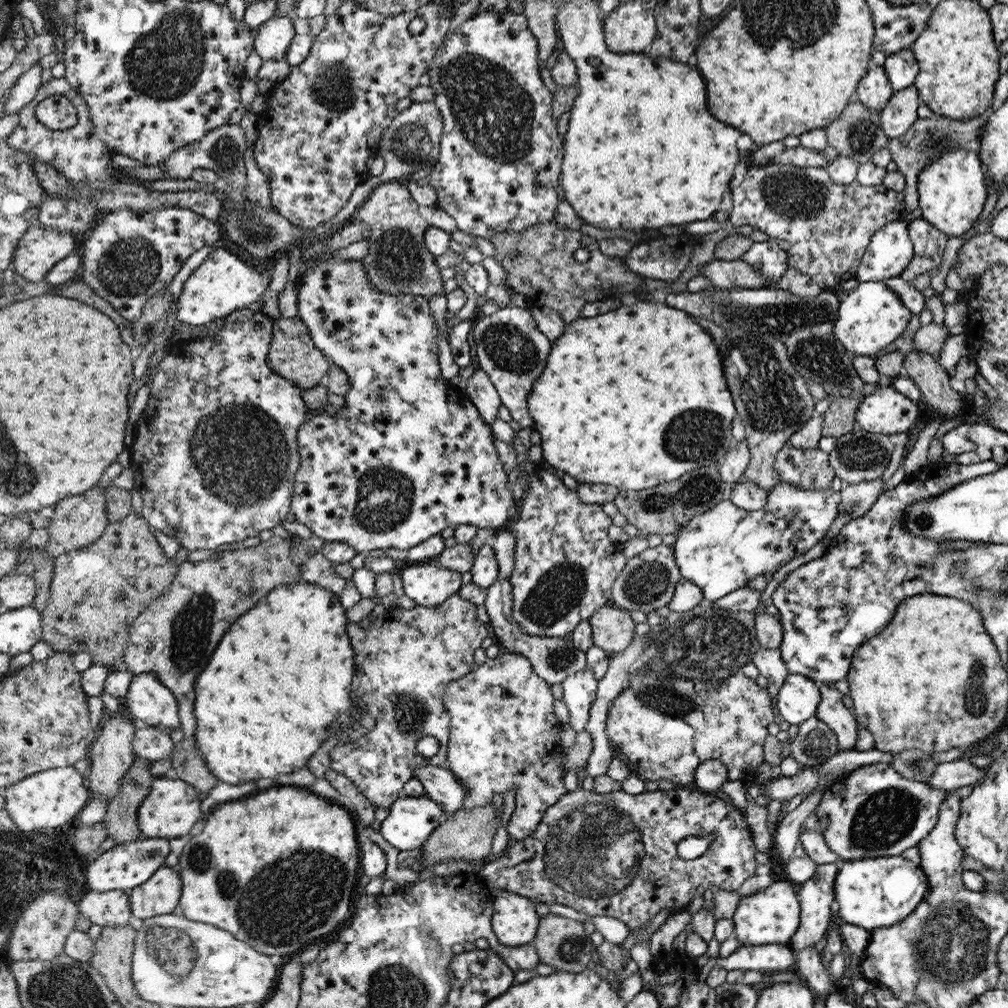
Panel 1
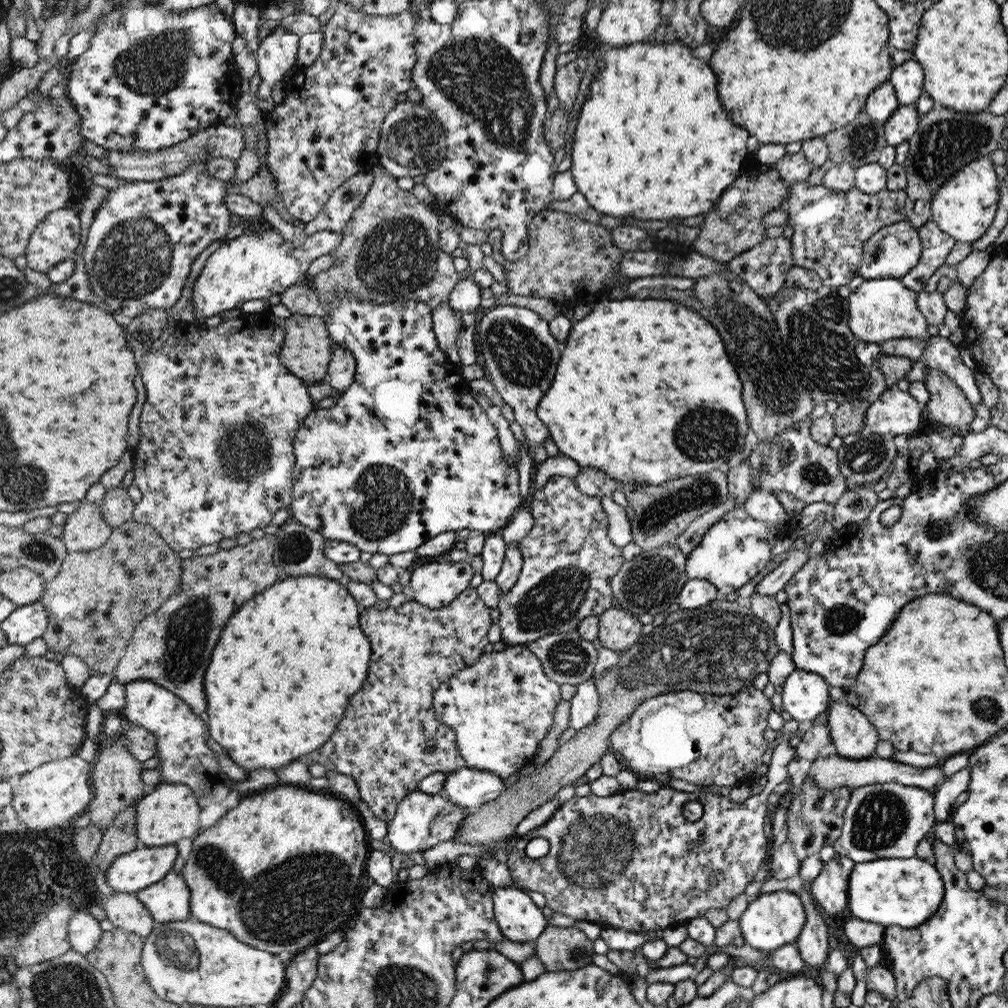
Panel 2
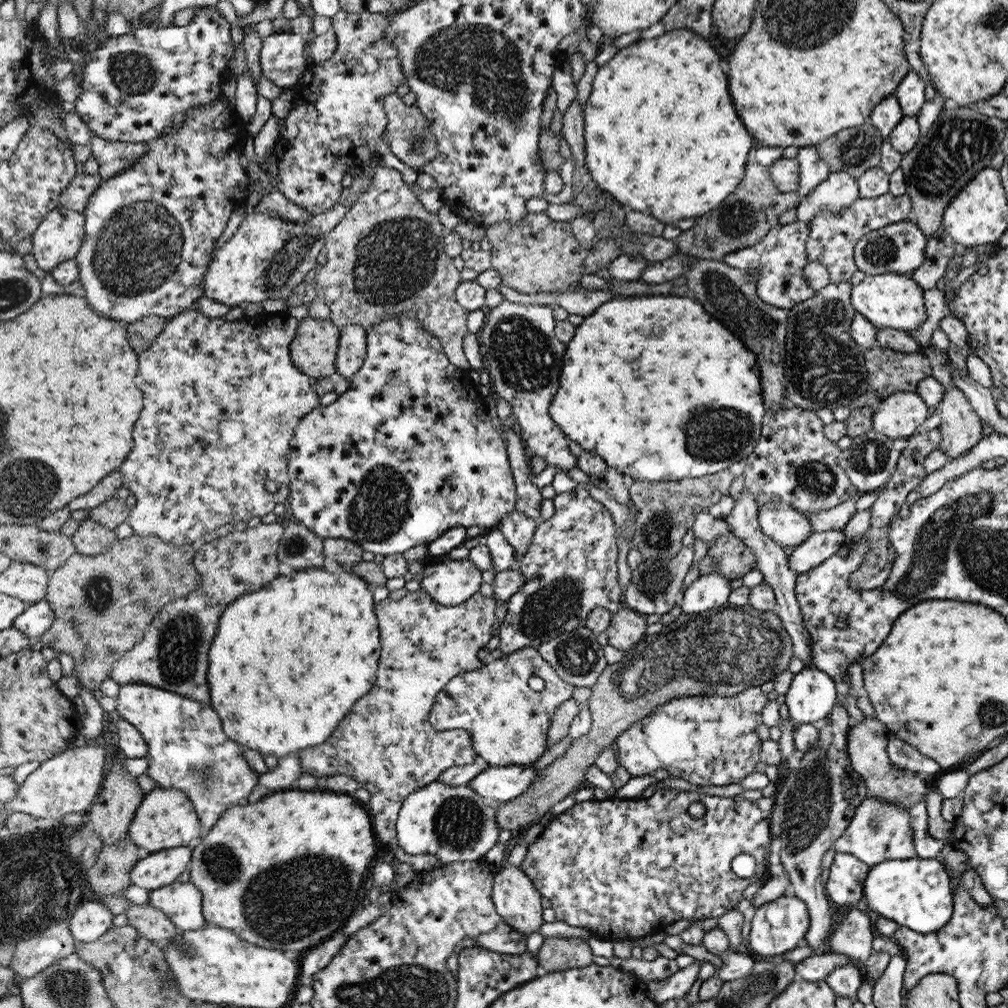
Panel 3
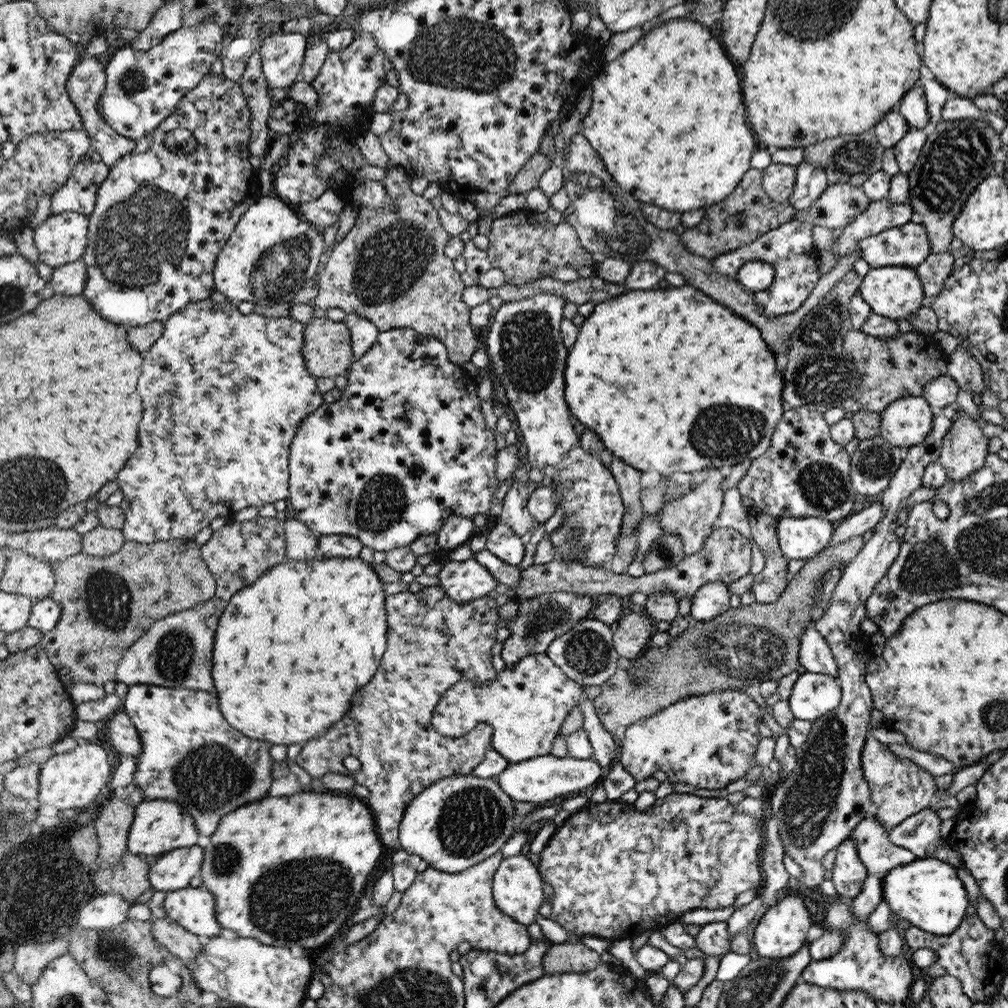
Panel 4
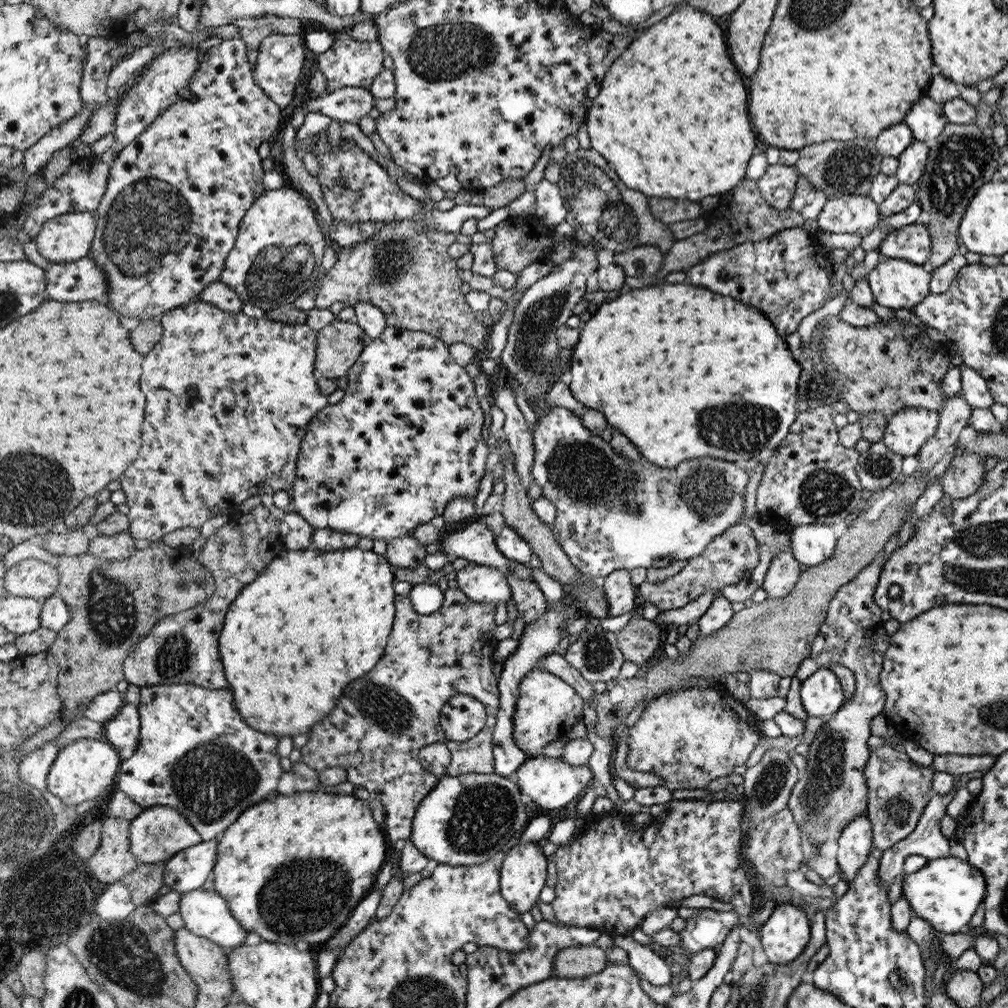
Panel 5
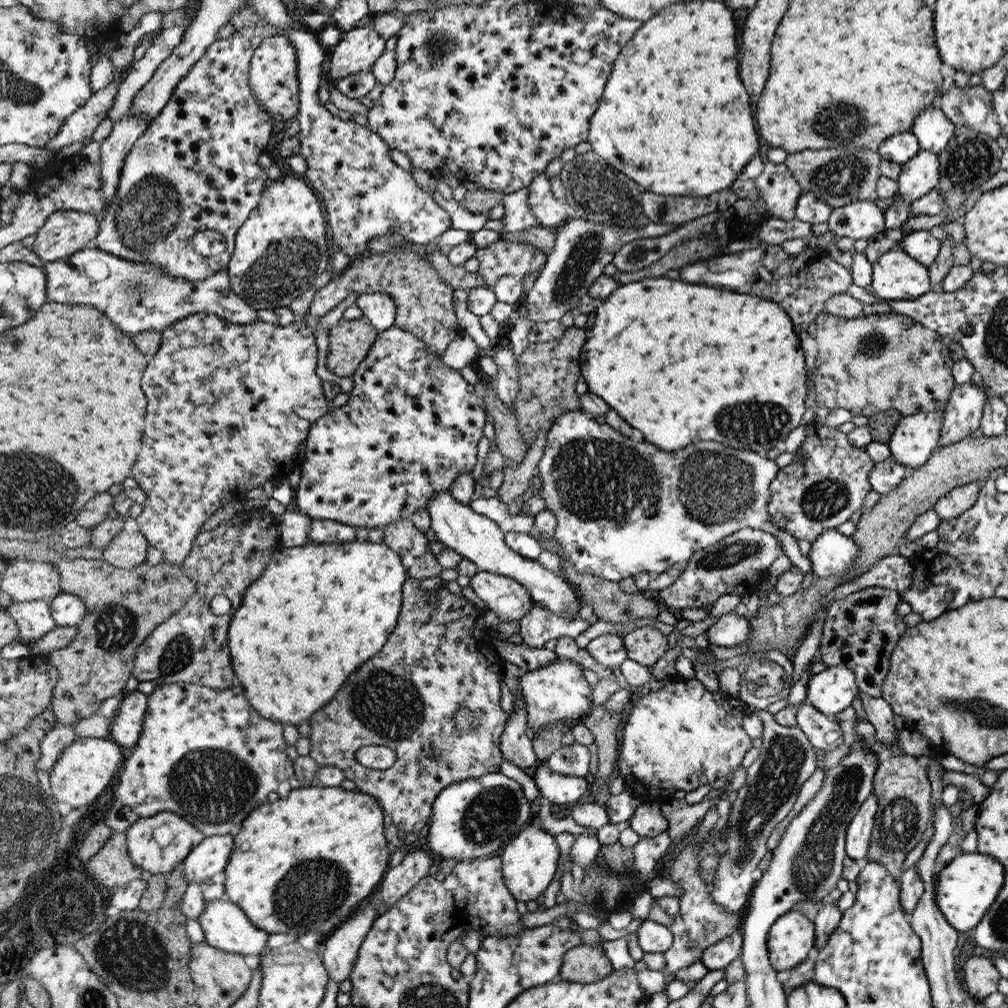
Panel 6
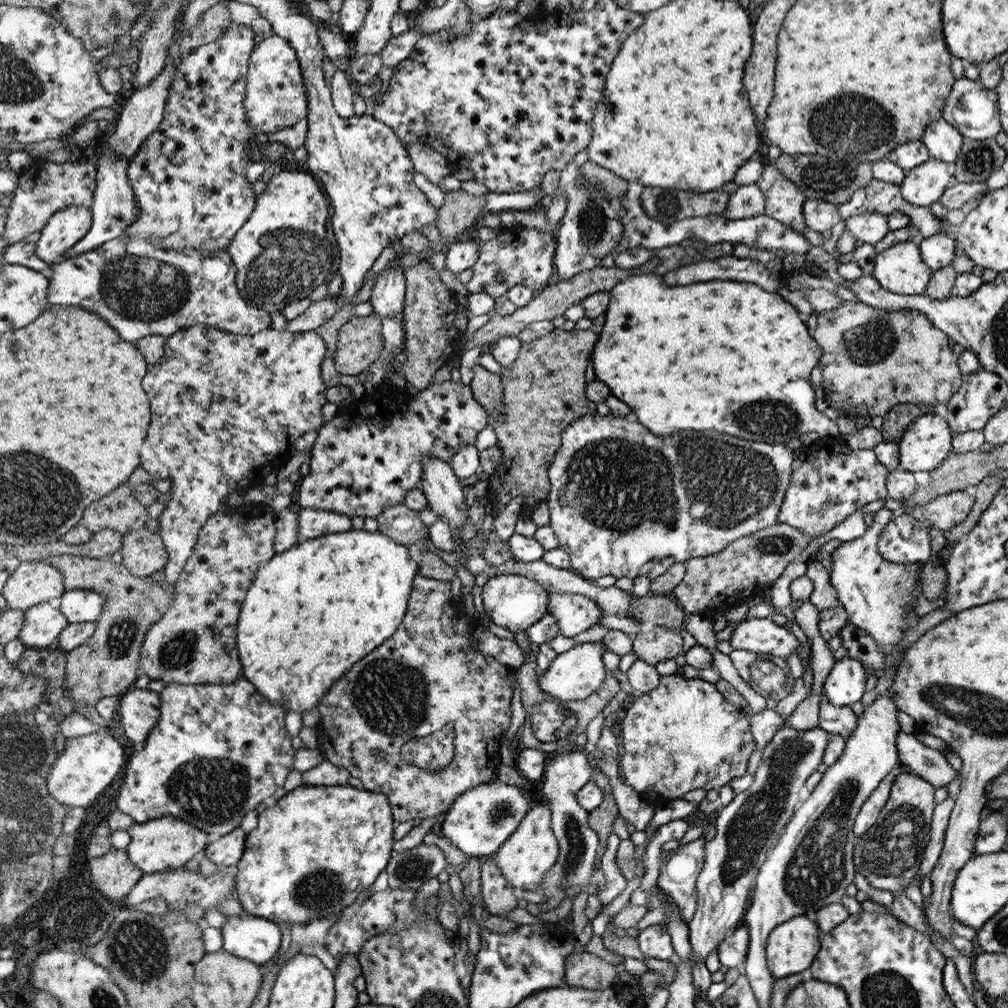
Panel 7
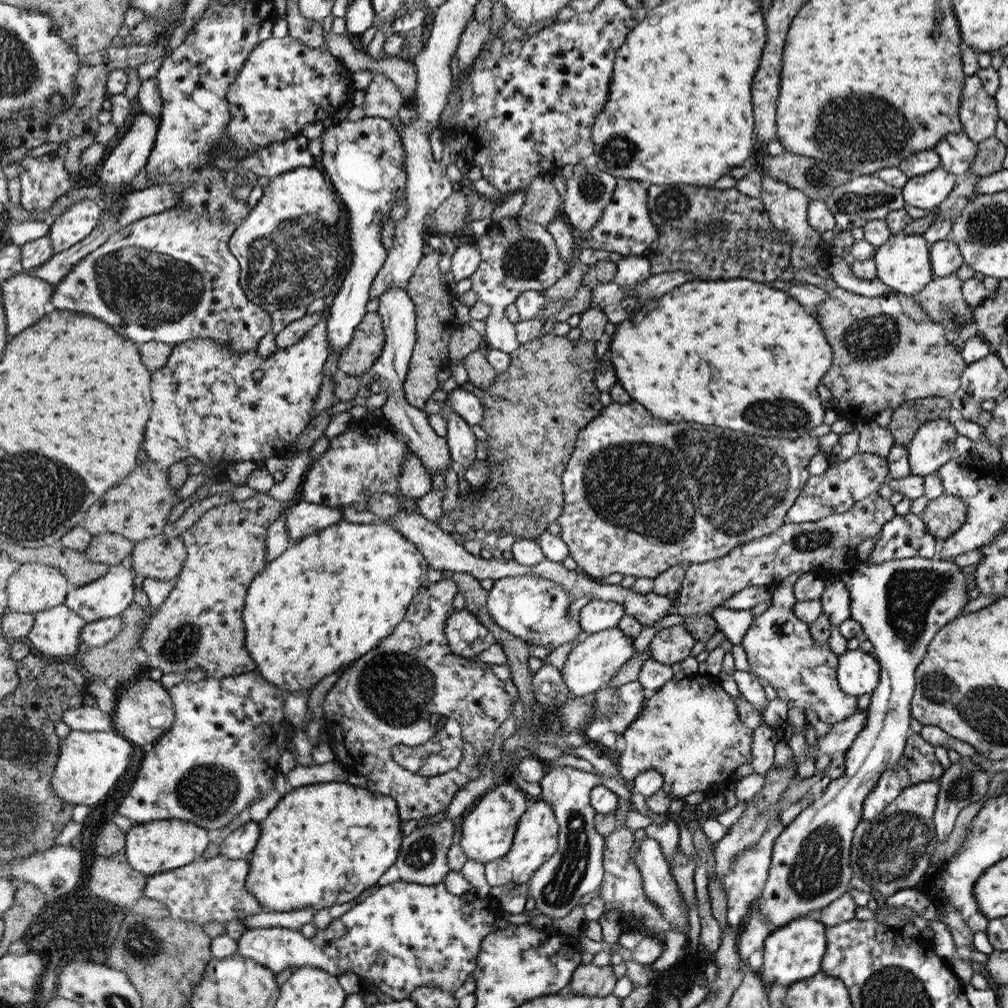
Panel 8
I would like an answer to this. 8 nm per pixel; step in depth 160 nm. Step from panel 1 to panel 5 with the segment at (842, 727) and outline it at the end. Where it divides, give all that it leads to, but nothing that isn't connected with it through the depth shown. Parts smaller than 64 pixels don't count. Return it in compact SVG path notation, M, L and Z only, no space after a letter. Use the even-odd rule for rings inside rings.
M886 744L869 754L864 773L869 800L867 817L873 825L873 846L884 852L916 828L934 793L934 770L915 763L903 750Z

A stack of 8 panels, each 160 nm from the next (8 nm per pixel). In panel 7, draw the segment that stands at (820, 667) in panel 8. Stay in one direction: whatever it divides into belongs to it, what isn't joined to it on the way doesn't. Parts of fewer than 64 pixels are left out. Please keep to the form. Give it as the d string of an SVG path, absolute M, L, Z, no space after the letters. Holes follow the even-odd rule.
M770 617L743 620L734 628L729 641L734 650L755 652L767 659L780 656L787 661L792 652L801 649L796 636ZM821 692L820 729L846 738L857 728L857 724L858 717L850 706L834 706Z

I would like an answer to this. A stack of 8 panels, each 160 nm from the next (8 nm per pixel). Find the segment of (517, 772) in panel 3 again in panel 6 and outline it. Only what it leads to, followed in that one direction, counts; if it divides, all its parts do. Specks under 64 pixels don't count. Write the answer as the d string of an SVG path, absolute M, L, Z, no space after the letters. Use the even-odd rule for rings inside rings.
M540 763L529 771L541 796L554 804L578 802L588 790L585 777L563 775L554 772L547 763Z

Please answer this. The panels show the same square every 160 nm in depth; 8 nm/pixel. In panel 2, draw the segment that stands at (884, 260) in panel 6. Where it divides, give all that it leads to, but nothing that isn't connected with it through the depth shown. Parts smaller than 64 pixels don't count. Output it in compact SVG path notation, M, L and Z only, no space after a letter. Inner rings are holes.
M898 278L865 279L849 294L848 326L851 333L864 342L881 345L893 338L919 338L930 340L928 320L917 306L917 291L910 290ZM952 342L950 344L932 344L932 346L927 343L922 359L928 367L947 374L965 393L966 399L971 404L982 404L980 391L976 386L976 379L974 379L975 372L962 363L959 355L960 347Z

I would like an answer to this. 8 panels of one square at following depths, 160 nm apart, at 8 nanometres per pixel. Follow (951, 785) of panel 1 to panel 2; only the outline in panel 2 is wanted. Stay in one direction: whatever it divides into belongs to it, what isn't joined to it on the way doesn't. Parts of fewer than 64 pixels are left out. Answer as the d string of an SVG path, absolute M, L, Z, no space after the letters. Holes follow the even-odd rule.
M838 753L830 754L825 758L818 757L810 765L809 770L805 773L799 781L795 781L788 777L782 783L778 784L773 790L784 797L788 794L793 785L803 786L804 779L811 776L813 780L817 781L817 784L825 790L834 790L838 787L849 787L852 789L866 786L869 784L884 784L887 782L898 782L904 786L917 786L925 788L927 791L934 791L935 786L940 786L948 777L945 770L941 767L941 763L934 765L933 767L918 768L903 763L898 763L892 759L883 759L878 756L873 758L862 759L862 760L850 760L841 757Z

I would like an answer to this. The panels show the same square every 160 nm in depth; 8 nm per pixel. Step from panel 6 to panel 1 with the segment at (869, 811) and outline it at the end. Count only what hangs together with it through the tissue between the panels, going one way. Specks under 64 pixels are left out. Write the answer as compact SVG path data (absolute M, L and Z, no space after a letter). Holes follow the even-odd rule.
M840 862L826 863L816 866L814 877L797 887L800 895L800 924L796 934L788 946L793 949L808 949L822 945L827 935L828 923L836 918L835 905L837 902L837 878L838 870L841 869Z

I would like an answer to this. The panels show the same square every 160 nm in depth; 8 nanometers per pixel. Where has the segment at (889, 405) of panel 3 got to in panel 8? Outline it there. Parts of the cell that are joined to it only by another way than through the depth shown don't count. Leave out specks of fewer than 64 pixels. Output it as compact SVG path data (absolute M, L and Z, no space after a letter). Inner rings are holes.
M948 419L928 421L918 428L908 444L907 452L910 471L925 477L935 474L950 460L954 459L956 428Z

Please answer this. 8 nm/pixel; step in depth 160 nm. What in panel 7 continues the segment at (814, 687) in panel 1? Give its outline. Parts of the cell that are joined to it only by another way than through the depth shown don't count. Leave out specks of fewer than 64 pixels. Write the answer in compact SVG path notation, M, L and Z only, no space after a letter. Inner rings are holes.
M845 656L837 660L823 684L823 694L834 706L852 706L866 692L866 670L862 662Z

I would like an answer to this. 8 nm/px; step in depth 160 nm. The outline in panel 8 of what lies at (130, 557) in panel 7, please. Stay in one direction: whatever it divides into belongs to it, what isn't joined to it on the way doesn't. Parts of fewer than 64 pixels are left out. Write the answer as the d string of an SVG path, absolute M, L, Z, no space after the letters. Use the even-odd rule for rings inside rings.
M160 534L155 537L135 543L133 552L133 569L137 574L146 578L147 582L172 581L176 580L184 568L188 550L180 537L170 537Z

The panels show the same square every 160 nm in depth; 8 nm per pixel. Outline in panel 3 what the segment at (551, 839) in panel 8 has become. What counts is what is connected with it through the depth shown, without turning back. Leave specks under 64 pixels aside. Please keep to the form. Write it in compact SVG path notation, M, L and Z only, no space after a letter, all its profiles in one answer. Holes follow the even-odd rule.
M504 863L496 868L498 882L493 882L493 902L498 902L497 914L510 922L518 933L530 935L541 929L542 896L530 876L522 868Z

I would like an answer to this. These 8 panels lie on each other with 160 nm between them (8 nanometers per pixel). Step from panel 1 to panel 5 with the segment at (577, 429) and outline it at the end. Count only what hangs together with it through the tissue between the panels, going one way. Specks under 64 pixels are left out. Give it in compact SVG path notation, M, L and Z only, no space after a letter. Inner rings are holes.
M660 281L650 287L631 289L609 303L598 306L580 328L580 337L570 358L568 385L572 395L580 404L583 404L586 409L601 411L608 425L622 430L622 434L630 442L634 442L633 445L638 449L638 453L656 467L676 469L690 459L704 457L718 458L743 465L750 459L756 459L762 450L774 450L774 446L780 446L780 442L789 437L790 426L797 420L796 400L798 400L798 380L800 380L801 368L792 358L792 354L788 352L786 342L778 336L776 326L761 310L753 306L744 306L742 302L736 302L734 298L718 296L706 288L686 286L686 284L689 283L672 284Z

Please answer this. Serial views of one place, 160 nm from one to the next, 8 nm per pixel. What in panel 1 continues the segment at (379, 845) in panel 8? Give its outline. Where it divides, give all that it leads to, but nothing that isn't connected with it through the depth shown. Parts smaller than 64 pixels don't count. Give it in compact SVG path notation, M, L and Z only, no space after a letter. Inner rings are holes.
M281 785L272 786L266 792L259 791L255 794L258 796L252 796L246 800L236 800L236 802L220 806L218 810L214 810L208 816L204 828L198 831L200 834L190 835L190 840L180 855L177 868L181 879L184 880L184 892L182 893L179 913L194 922L221 927L222 930L229 931L234 938L248 943L254 950L262 950L262 954L270 954L270 956L280 954L284 958L292 958L295 952L302 952L300 948L314 944L320 936L332 932L340 922L344 922L350 916L350 902L352 902L350 898L354 892L358 864L361 861L358 842L356 842L356 828L354 828L350 814L344 808L340 808L340 804L330 804L330 799L324 800L324 797L313 792L306 794L300 788Z

